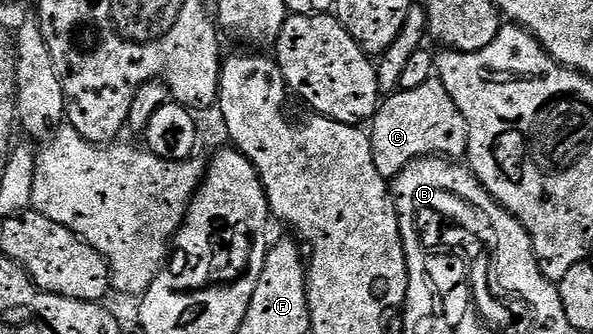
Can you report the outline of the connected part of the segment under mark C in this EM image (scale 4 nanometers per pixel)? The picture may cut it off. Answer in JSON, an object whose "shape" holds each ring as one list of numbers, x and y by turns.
{"shape":[[438,78,422,82,422,86,414,86,414,90,400,88,391,93,377,107,370,121,370,135,374,166,378,166,378,174,389,182,395,181,407,164,425,156,460,158,468,151,466,118,462,118,462,110,454,106,454,98,450,98]]}

